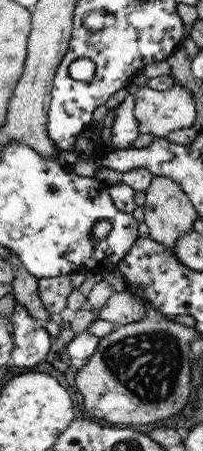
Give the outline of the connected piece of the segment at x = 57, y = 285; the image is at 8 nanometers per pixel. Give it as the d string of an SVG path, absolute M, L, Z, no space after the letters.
M69 275L38 280L39 297L45 309L53 315L60 314L67 307L67 299L73 288Z

